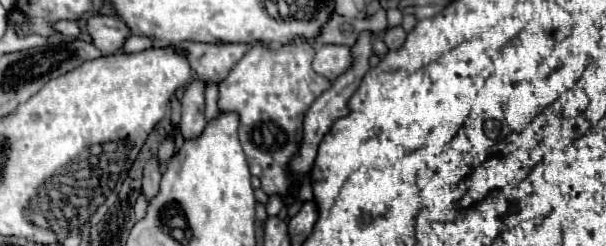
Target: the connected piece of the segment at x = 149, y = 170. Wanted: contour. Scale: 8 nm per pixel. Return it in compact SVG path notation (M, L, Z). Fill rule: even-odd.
M153 156L147 166L145 166L145 176L143 176L143 194L147 198L147 202L151 202L157 194L159 194L159 182L161 182L161 174L157 172L157 156Z

